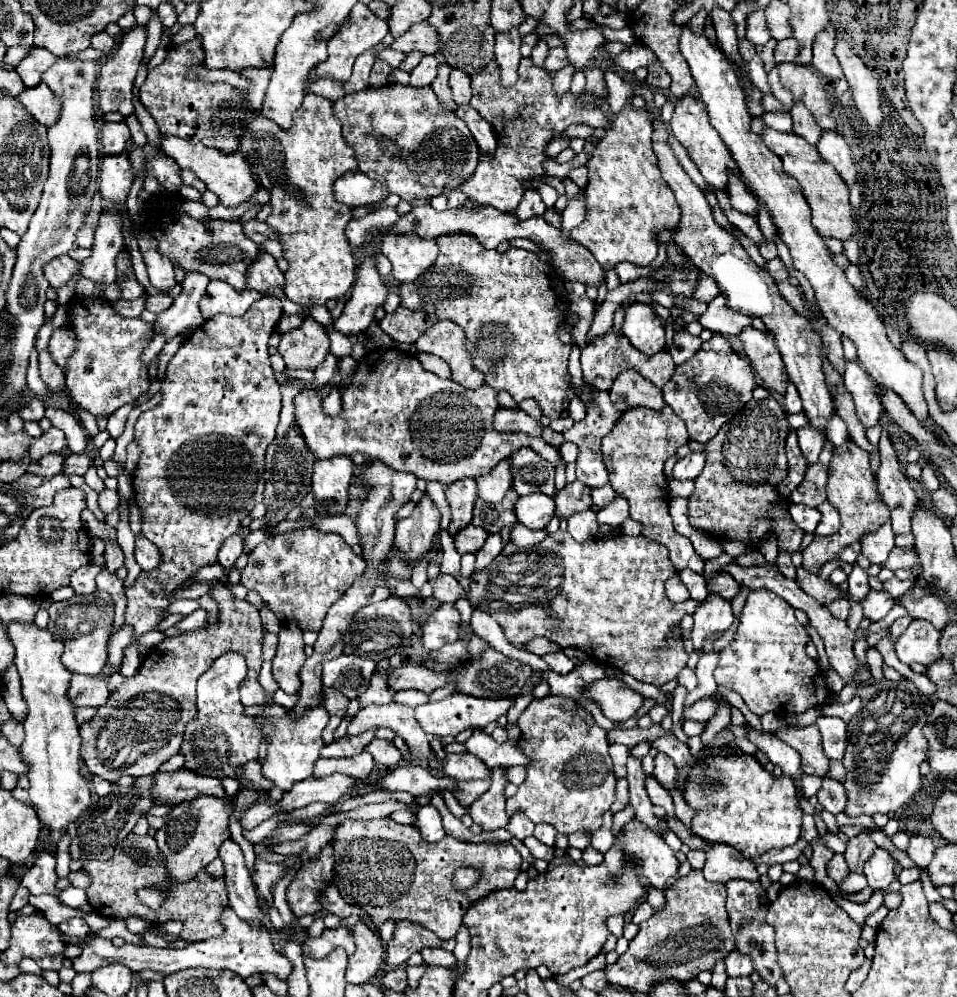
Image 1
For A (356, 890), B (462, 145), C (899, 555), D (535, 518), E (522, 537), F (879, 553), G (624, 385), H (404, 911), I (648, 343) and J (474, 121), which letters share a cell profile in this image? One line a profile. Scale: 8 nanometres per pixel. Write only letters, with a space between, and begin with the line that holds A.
A H
B
C
D
E
F
G
I
J

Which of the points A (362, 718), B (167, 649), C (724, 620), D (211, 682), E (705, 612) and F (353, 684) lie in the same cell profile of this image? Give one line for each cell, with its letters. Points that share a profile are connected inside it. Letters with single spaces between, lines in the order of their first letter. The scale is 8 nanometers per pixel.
A
B
C E
D
F

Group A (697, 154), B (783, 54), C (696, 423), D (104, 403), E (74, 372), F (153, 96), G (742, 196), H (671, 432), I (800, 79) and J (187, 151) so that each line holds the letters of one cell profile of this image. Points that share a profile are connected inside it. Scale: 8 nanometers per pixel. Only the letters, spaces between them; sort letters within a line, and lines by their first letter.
A
B
C
D E
F
G
H
I
J

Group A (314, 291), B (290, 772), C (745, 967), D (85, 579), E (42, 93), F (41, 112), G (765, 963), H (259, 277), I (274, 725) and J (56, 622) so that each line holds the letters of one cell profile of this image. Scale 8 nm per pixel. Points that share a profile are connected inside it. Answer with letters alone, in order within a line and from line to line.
A
B I
C
D
E F
G
H
J

